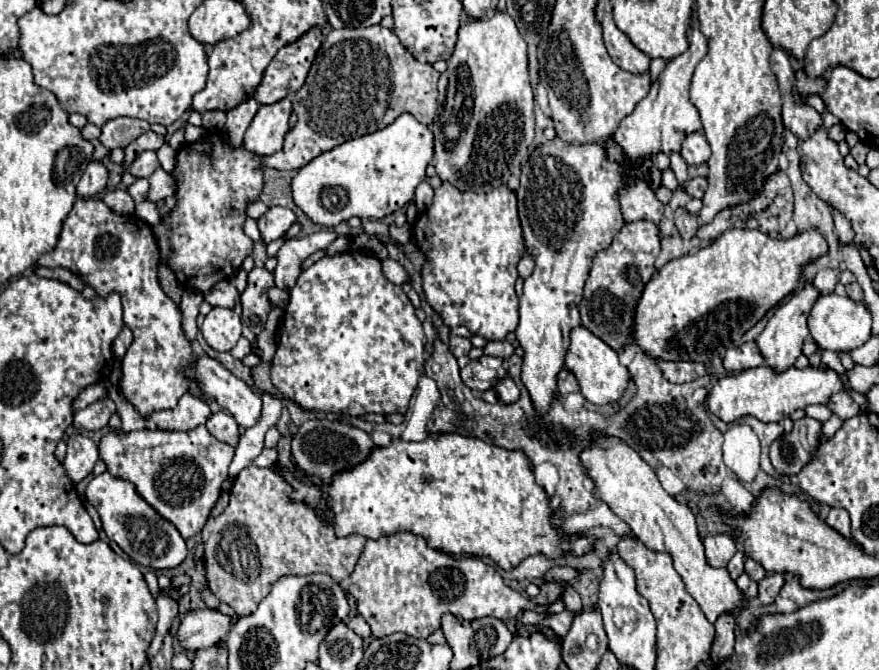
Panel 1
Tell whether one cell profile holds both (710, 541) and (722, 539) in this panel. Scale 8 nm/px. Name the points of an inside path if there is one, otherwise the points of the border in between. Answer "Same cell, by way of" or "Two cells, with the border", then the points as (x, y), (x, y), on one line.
Same cell, by way of (711, 543), (718, 552)

